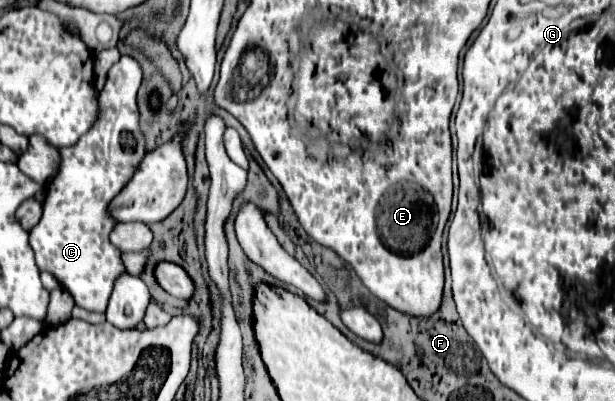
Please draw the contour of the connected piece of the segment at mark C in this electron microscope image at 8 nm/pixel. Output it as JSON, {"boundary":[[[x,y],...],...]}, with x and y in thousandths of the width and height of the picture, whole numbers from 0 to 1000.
{"boundary":[[[198,140],[176,175],[172,209],[163,229],[163,299],[120,364],[98,369],[101,404],[94,434],[78,459],[72,534],[65,554],[49,574],[49,613],[55,623],[62,668],[88,683],[94,703],[120,738],[127,763],[153,778],[169,778],[185,698],[205,673],[195,648],[195,623],[182,613],[176,599],[176,584],[182,579],[189,554],[176,539],[172,519],[179,499],[205,464],[205,454],[215,444],[218,424],[237,389],[234,339],[224,314],[224,264],[221,264],[221,229],[228,219],[228,200],[231,200],[231,170],[215,140]]]}

